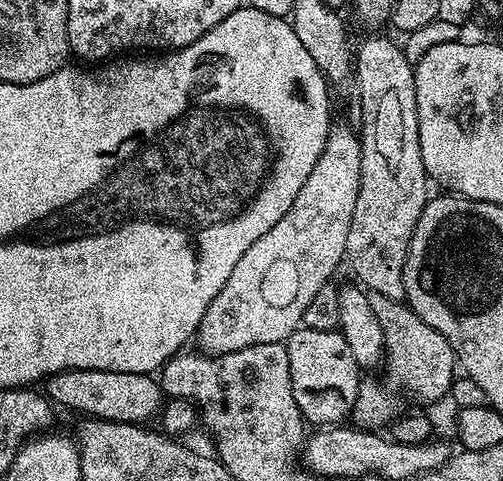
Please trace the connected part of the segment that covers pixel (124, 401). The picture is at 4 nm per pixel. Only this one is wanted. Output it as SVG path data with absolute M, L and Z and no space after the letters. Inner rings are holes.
M75 369L74 371L61 371L58 375L51 375L44 380L43 391L50 400L53 399L61 407L69 411L78 411L78 416L106 419L116 423L148 424L149 418L156 416L163 406L163 392L161 384L152 374L139 373L111 373L99 369Z

